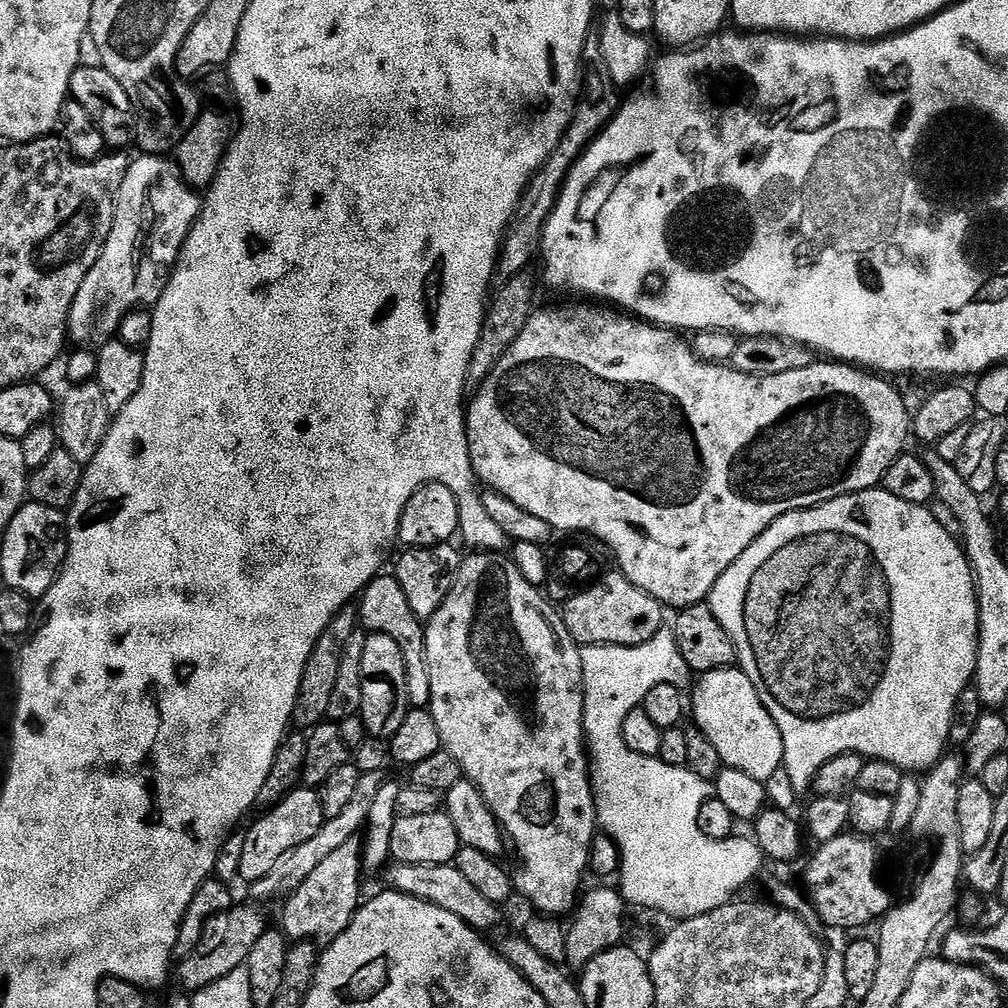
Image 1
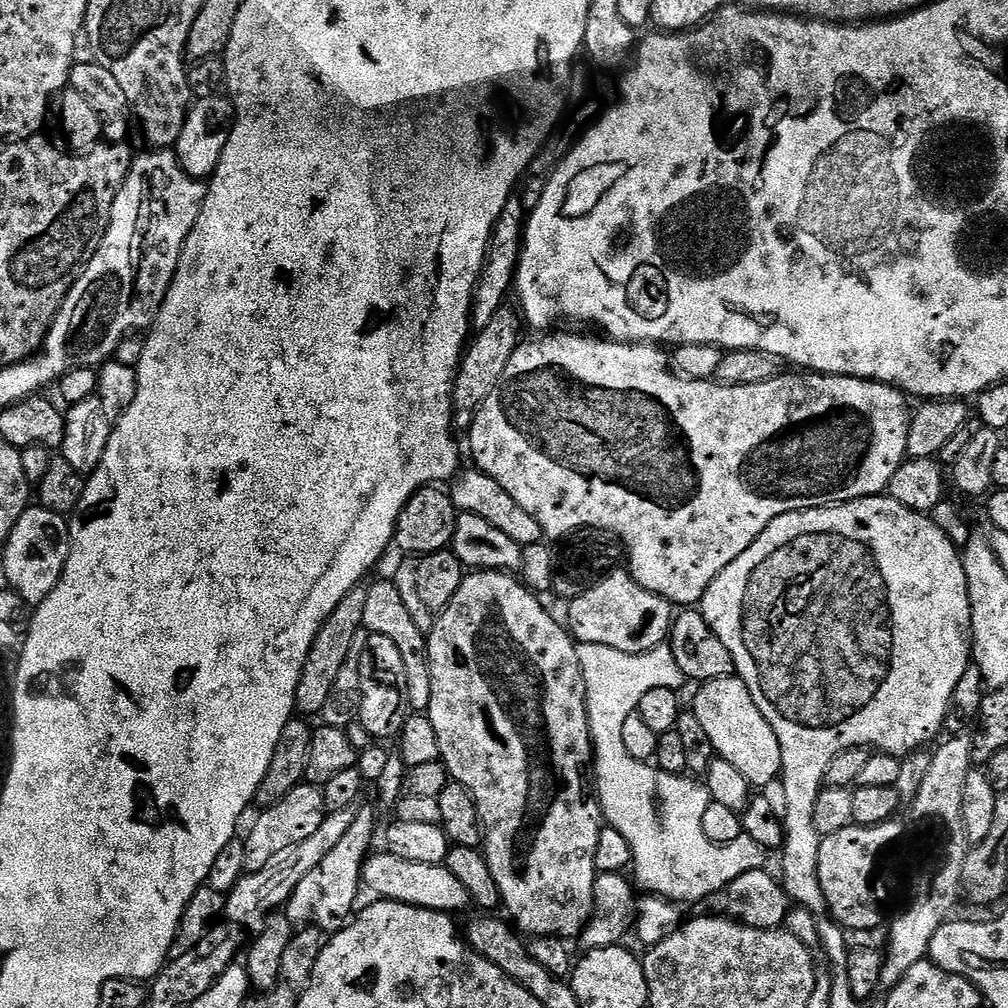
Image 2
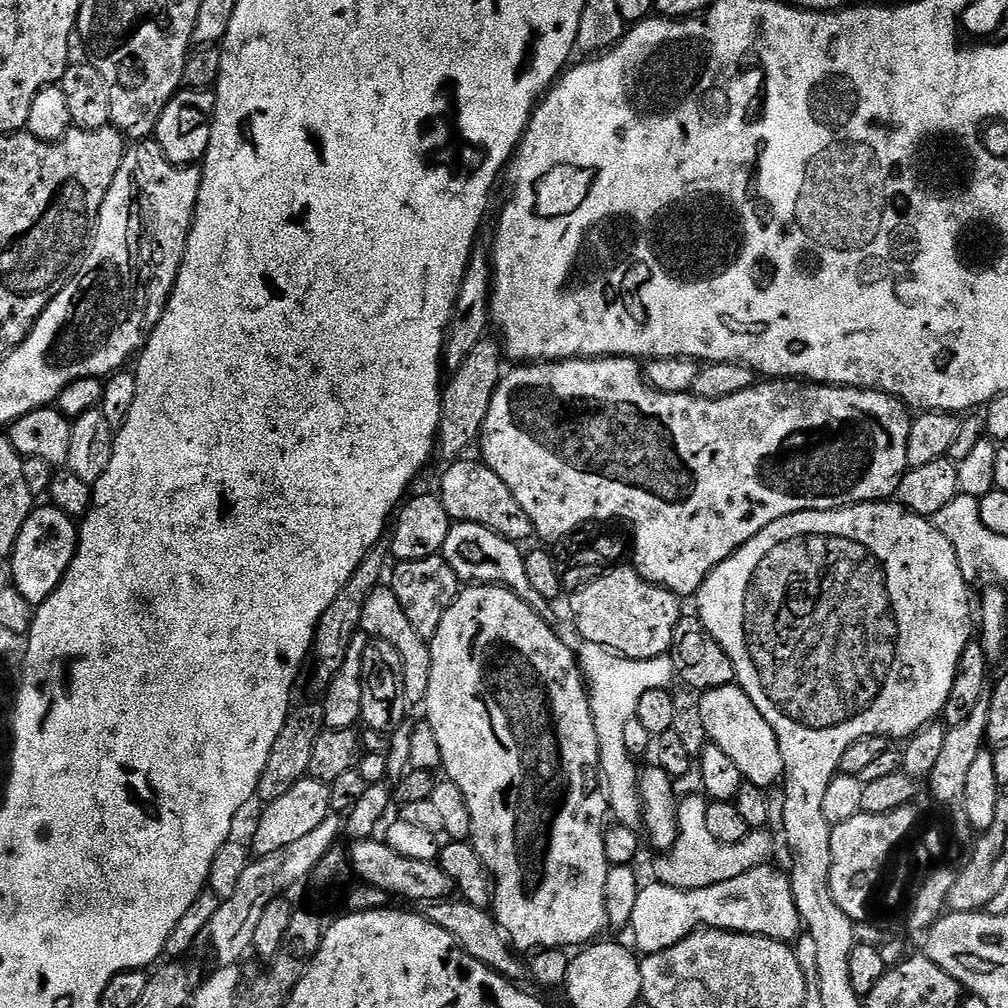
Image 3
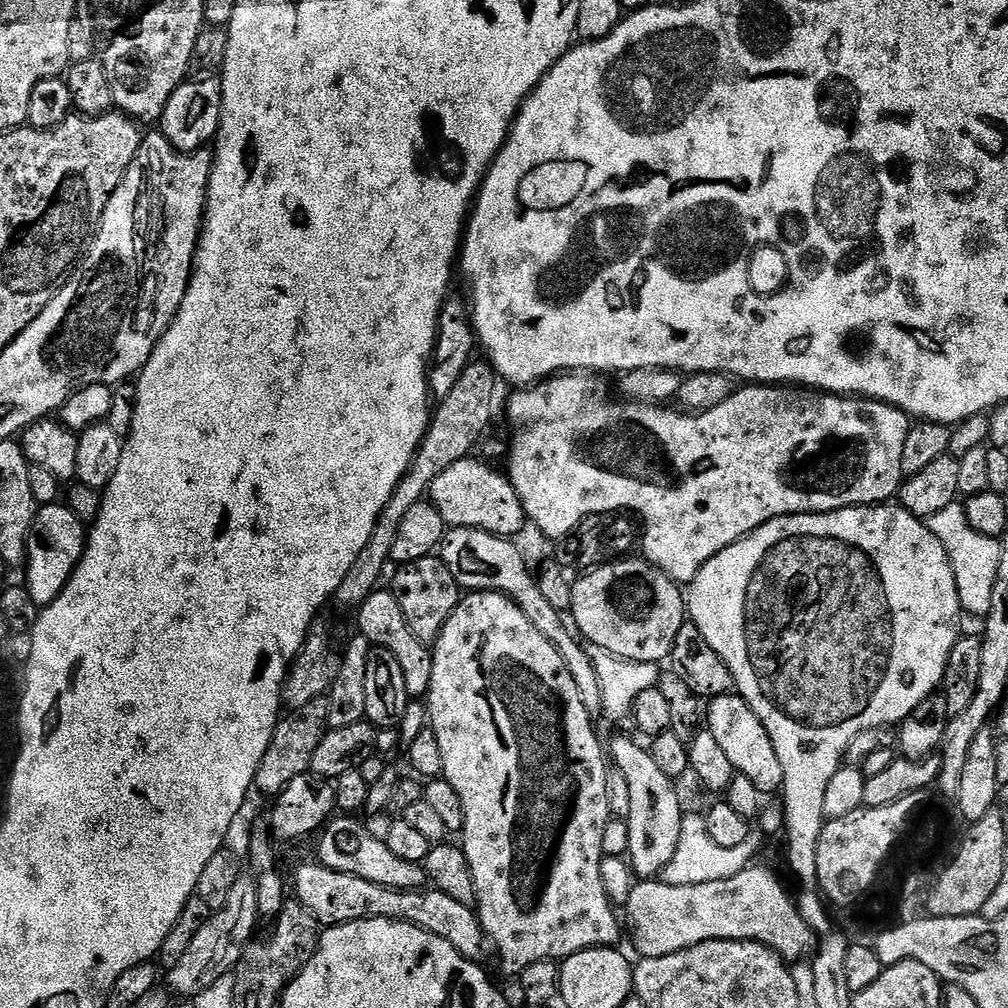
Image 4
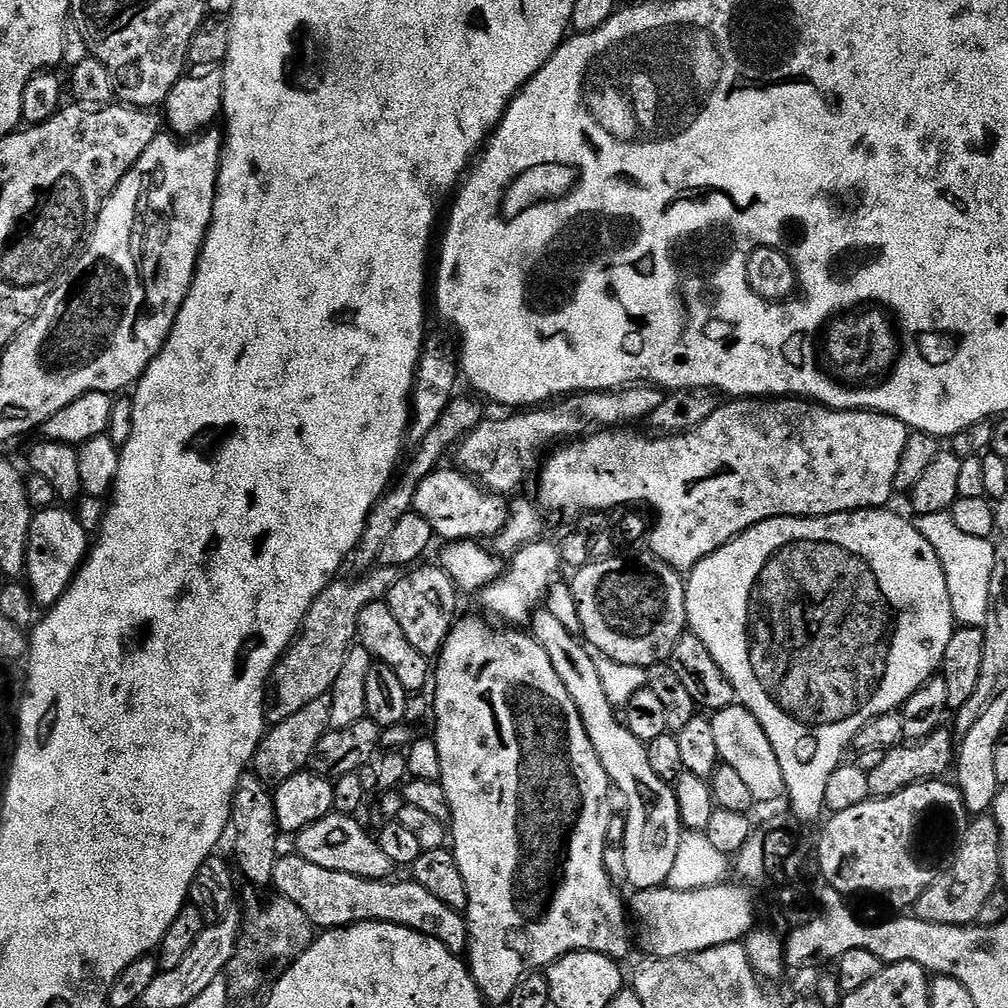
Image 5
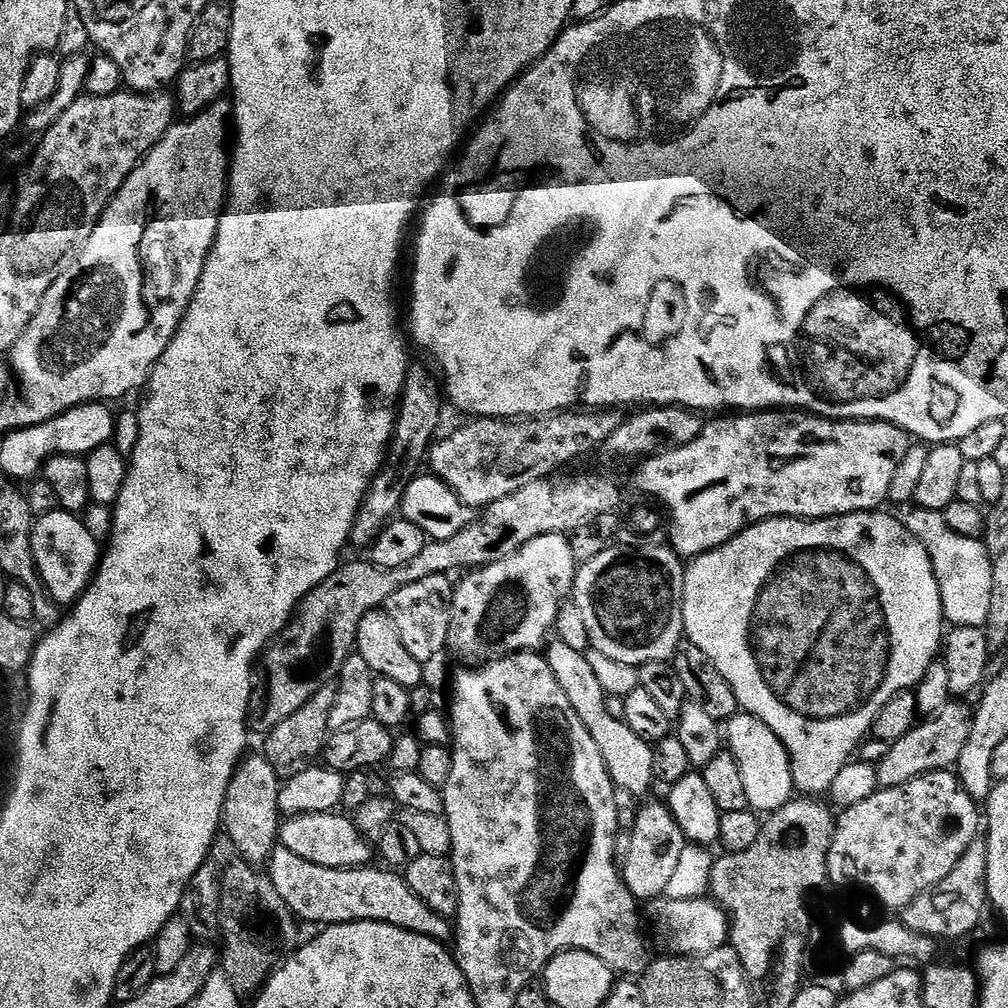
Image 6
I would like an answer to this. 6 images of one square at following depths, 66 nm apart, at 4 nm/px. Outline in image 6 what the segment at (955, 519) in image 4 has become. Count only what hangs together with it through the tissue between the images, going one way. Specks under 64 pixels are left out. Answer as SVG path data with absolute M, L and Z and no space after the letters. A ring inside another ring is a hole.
M917 507L911 511L906 516L906 523L910 534L914 534L930 554L932 569L938 578L938 590L942 594L945 621L952 626L984 628L990 614L990 594L994 590L993 557L987 543L983 539L954 534L954 530L946 526L943 512Z

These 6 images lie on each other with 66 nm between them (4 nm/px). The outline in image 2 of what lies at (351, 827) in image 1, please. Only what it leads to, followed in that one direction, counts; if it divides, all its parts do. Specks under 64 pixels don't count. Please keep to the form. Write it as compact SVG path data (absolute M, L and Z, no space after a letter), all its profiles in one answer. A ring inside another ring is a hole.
M355 803L344 810L327 813L322 825L319 826L313 837L306 838L305 841L290 846L289 849L282 850L281 853L274 854L274 857L270 858L265 866L262 866L262 870L241 876L226 896L227 919L233 925L239 926L249 933L259 932L268 914L283 907L289 897L292 896L292 892L297 888L298 883L302 882L302 879L310 874L310 871L314 870L319 862L322 862L326 854L330 854L330 851L334 850L335 843L346 834L347 828L354 822L358 808L359 805Z

